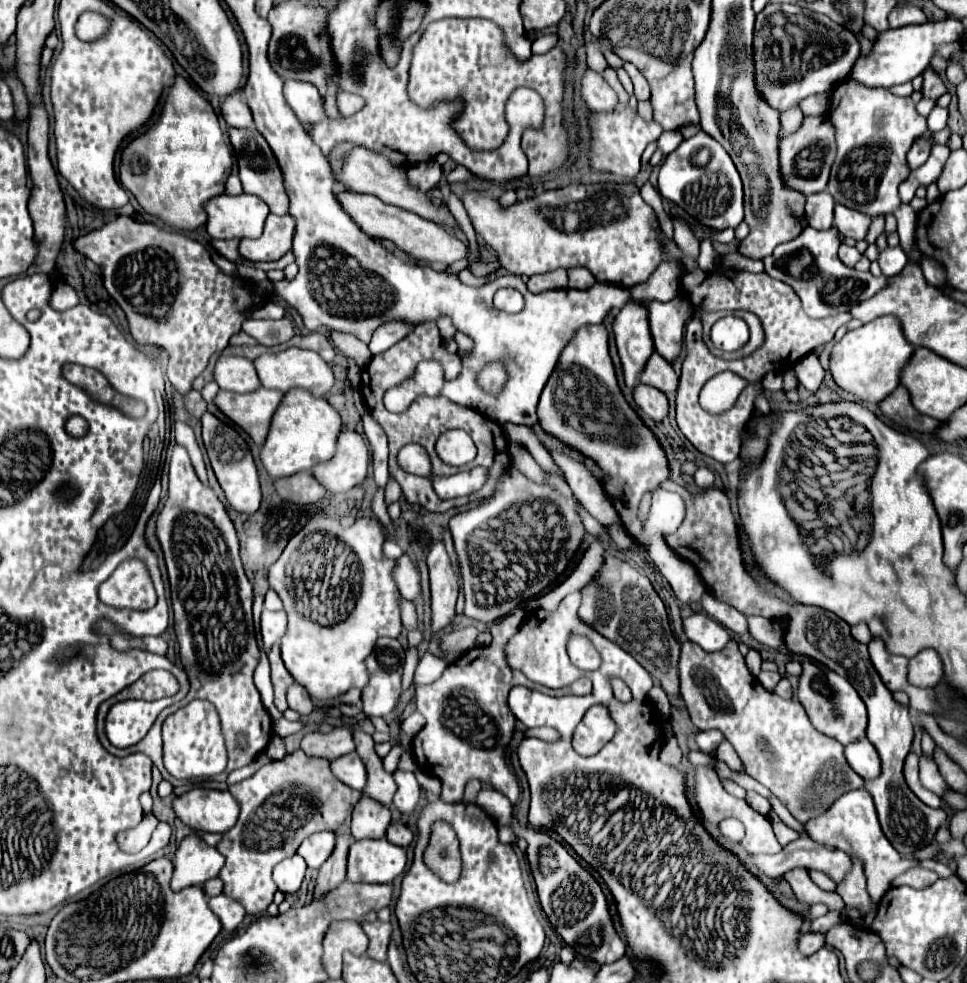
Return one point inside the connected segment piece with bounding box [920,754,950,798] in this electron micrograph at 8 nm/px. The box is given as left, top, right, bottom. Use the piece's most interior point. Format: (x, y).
(930, 776)

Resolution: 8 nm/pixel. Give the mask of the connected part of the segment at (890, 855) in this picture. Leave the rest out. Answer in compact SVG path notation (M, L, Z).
M858 788L858 790L842 794L822 816L808 820L804 824L804 834L820 844L840 848L840 850L844 850L852 856L856 854L864 860L864 870L866 870L866 878L868 878L868 894L872 900L872 908L868 912L868 916L864 916L864 924L870 928L874 922L874 916L876 916L876 906L878 906L880 898L884 896L884 892L890 888L892 876L902 874L906 868L914 866L914 862L902 858L894 850L894 846L886 840L886 836L882 834L874 804L872 804L868 792L864 788Z

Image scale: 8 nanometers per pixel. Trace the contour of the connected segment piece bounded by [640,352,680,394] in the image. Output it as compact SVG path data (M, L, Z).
M654 352L654 356L650 356L646 364L646 372L640 376L640 382L658 388L664 394L670 394L670 392L678 392L680 378L668 360L664 360L662 356L658 356L658 352Z

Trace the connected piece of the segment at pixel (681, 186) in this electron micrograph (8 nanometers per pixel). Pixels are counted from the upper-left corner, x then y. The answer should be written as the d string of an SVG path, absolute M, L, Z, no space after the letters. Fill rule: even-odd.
M702 130L666 156L660 166L658 192L714 230L736 228L744 220L744 194L738 170L728 152Z

